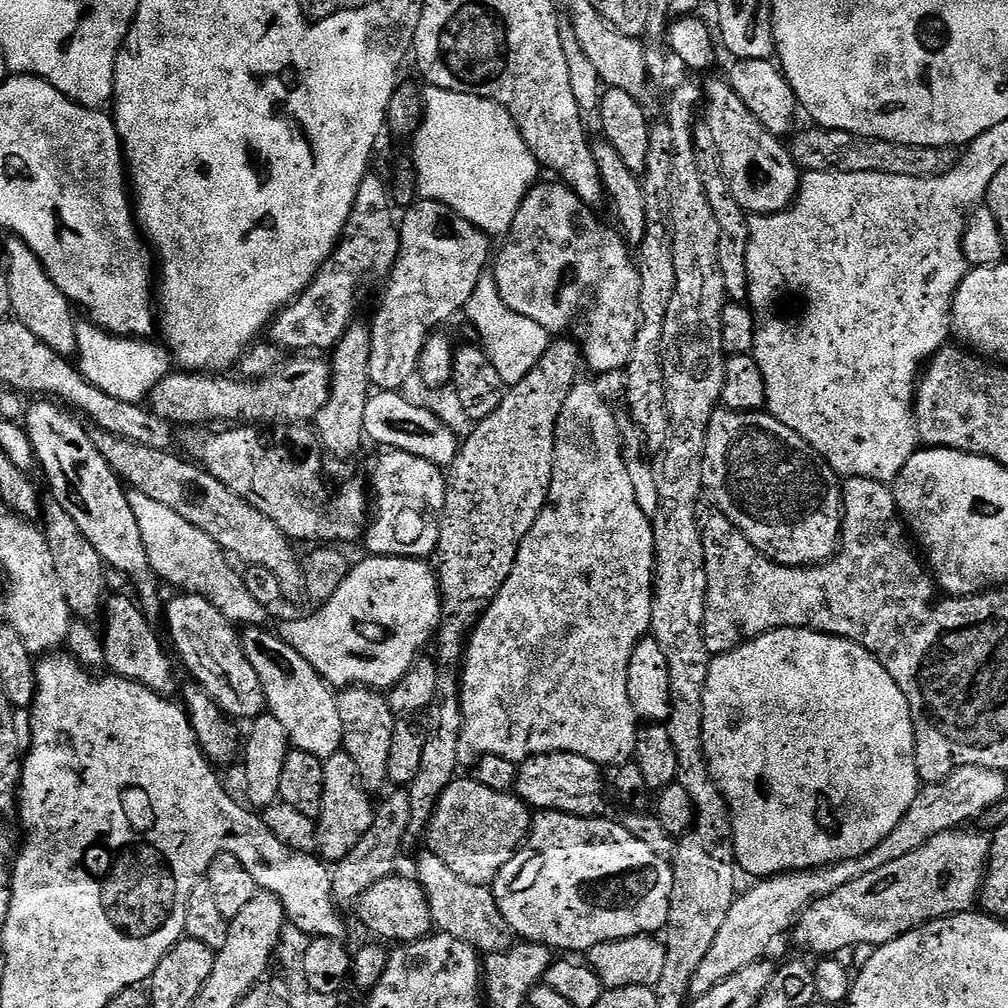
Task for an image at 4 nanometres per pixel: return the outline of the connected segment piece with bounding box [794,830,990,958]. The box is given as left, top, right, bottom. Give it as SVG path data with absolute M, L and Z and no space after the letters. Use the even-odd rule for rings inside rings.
M953 830L951 832L943 832L942 834L938 834L934 838L930 838L929 840L927 840L926 843L923 846L921 846L921 848L919 848L918 850L914 850L910 854L906 854L906 858L898 858L898 862L890 862L890 866L882 866L882 870L874 870L874 874L866 874L865 876L863 876L862 878L858 878L854 882L848 882L846 886L842 886L842 890L834 890L834 894L830 894L829 896L823 896L821 900L814 901L814 903L811 904L811 906L809 906L808 909L806 909L804 913L800 916L799 920L795 921L794 933L796 932L797 946L800 948L805 948L805 950L808 952L817 952L818 954L817 957L828 958L828 957L831 957L833 954L840 954L836 952L846 951L847 948L856 948L859 946L859 944L872 944L871 946L879 946L879 945L885 944L886 942L890 942L894 938L898 938L902 934L906 934L910 930L914 930L915 928L920 928L924 924L929 924L931 920L940 920L944 916L955 916L957 912L969 911L969 909L971 909L973 905L977 903L977 900L980 894L980 890L982 887L982 881L984 879L984 873L986 871L986 865L988 862L988 853L990 851L990 840L987 835L985 837L984 836L974 836L964 831L968 831L968 830Z

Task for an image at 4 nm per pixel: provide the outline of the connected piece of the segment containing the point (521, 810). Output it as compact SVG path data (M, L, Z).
M453 779L433 811L426 829L426 848L466 883L488 886L528 839L533 813L515 794L507 796L476 780L460 779Z

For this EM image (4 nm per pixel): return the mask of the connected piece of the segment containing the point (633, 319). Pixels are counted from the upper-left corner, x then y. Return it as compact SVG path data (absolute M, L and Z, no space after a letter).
M537 183L529 188L527 196L520 203L520 208L516 212L514 222L508 227L506 235L503 237L504 249L500 253L495 253L494 266L496 269L490 272L491 279L496 282L496 289L502 302L514 314L518 314L522 318L526 318L530 322L538 322L538 326L542 326L549 334L564 334L568 327L576 320L576 336L578 347L582 353L582 360L585 365L588 364L596 372L616 372L627 369L628 359L634 350L634 338L636 332L640 328L640 303L638 302L638 294L640 293L640 272L636 269L633 257L628 257L630 251L629 245L622 239L619 231L611 232L608 228L603 228L594 217L588 216L589 209L577 197L571 188L563 183L556 184Z

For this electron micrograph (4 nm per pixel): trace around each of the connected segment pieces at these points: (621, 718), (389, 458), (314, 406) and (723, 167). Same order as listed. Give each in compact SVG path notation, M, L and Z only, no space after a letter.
M577 383L572 392L566 398L566 406L562 406L562 414L556 423L556 441L554 442L554 470L552 471L552 481L550 482L550 490L548 491L548 505L542 510L542 514L538 514L538 518L534 522L534 526L530 530L530 534L526 534L526 538L521 542L518 550L518 558L514 562L514 566L510 570L510 578L506 578L506 582L502 586L502 590L493 600L490 601L488 609L484 611L480 621L476 623L476 627L472 629L468 643L464 649L464 657L462 659L462 667L460 670L460 710L461 710L461 734L460 746L466 753L473 752L476 756L497 756L500 760L516 760L515 762L523 762L529 760L532 756L552 755L555 752L565 752L566 754L578 754L590 758L590 762L601 766L619 765L621 762L627 761L629 757L635 753L636 742L638 739L638 717L636 711L630 706L630 698L626 690L626 674L628 673L628 659L630 654L635 650L637 644L649 635L652 627L652 586L654 583L654 569L656 567L656 548L654 546L654 538L652 534L652 520L646 513L640 509L636 502L636 490L632 486L632 480L628 474L628 468L624 465L624 460L620 454L620 432L616 429L616 420L613 414L608 410L607 404L600 397L600 392L592 384Z
M391 450L380 454L372 468L370 480L370 519L364 529L362 544L368 547L367 555L398 556L406 560L427 561L438 546L440 533L440 512L444 509L445 473L437 466L425 460L416 460L412 454Z
M292 358L272 376L253 379L245 382L243 379L224 380L228 378L201 378L196 374L169 374L154 386L154 390L146 397L147 407L151 415L164 420L167 424L212 424L215 420L243 421L248 426L304 426L315 421L318 410L328 401L328 387L332 381L327 363L312 358Z
M732 89L724 92L725 98L714 93L713 100L707 101L702 110L702 124L704 120L720 174L745 213L772 215L783 212L795 199L800 181L800 170L792 160L791 151L751 116Z

